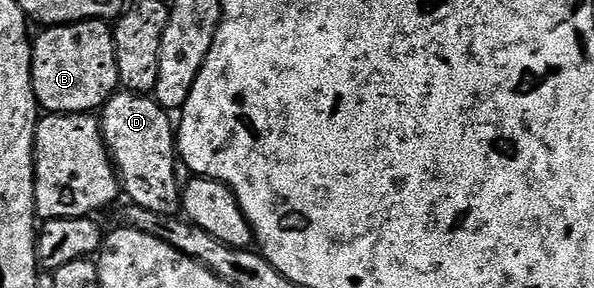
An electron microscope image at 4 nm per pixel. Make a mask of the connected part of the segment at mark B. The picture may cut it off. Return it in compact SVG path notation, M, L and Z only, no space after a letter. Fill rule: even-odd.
M68 22L41 32L32 42L32 88L39 107L52 114L85 114L105 106L120 86L111 23Z

